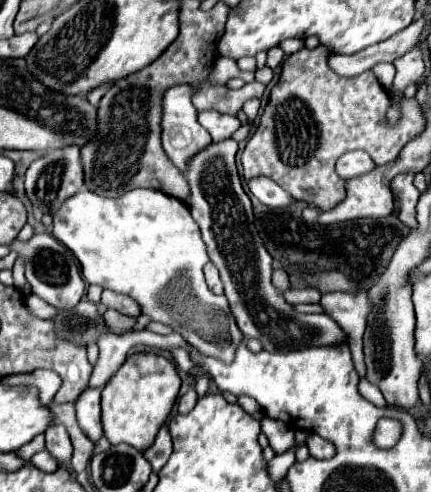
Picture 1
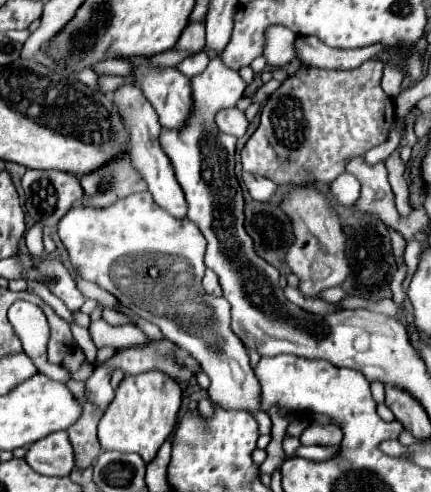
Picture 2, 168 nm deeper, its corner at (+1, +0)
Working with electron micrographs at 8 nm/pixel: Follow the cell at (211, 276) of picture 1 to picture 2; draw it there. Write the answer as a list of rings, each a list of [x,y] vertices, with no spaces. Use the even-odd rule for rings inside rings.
[[[210,269],[206,271],[206,275],[204,275],[204,279],[202,279],[202,285],[204,285],[206,293],[216,295],[216,297],[222,295],[222,287],[220,287],[220,283],[218,283],[218,275],[216,275],[214,271],[210,271]]]

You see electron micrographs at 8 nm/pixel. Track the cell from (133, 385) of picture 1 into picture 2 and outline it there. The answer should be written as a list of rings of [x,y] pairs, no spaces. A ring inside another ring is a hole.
[[[148,371],[140,375],[126,375],[116,389],[112,403],[98,423],[98,439],[104,451],[138,453],[146,463],[156,457],[160,445],[174,431],[178,409],[182,403],[182,389],[178,381],[162,371]]]

